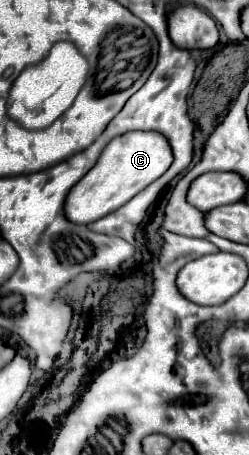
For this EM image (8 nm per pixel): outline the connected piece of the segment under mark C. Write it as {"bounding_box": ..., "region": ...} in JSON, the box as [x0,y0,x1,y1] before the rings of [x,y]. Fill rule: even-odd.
{"bounding_box":[64,131,172,225],"region":[[[132,131],[112,139],[98,163],[70,189],[64,213],[76,225],[90,225],[128,203],[136,193],[154,183],[172,165],[172,151],[164,135],[152,131]]]}

